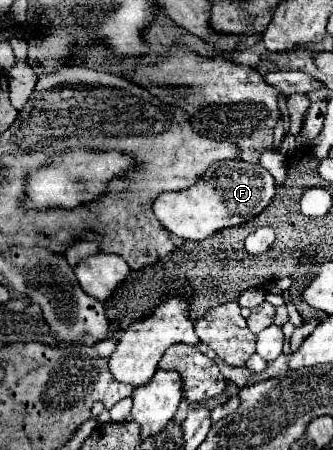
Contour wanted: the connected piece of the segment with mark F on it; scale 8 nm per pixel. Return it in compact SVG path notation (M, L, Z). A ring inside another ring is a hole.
M243 160L219 162L213 166L213 170L207 170L201 182L193 184L189 190L161 194L153 204L153 212L157 220L165 224L167 230L175 236L181 236L185 240L205 240L223 228L249 222L271 204L273 196L275 180L263 166Z

